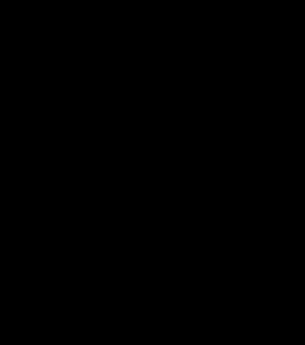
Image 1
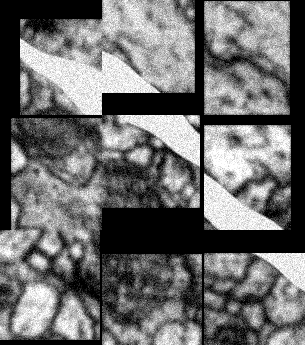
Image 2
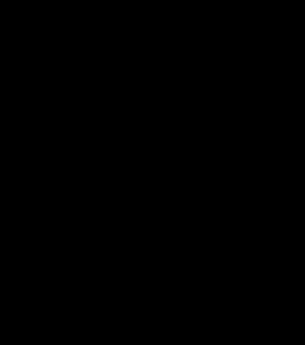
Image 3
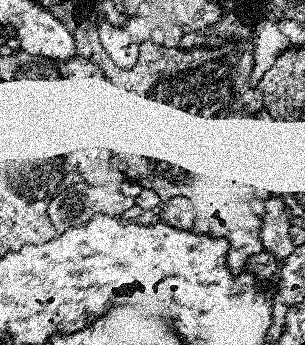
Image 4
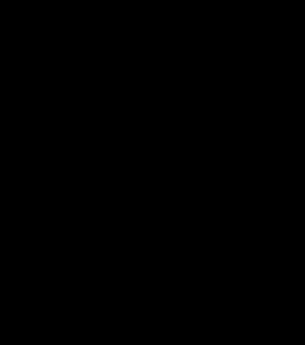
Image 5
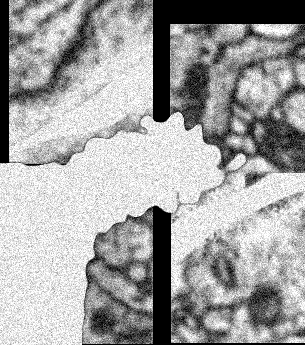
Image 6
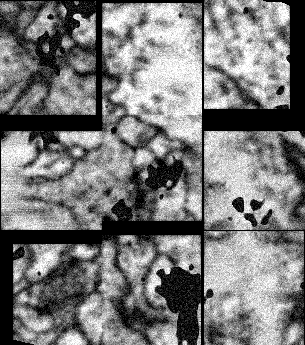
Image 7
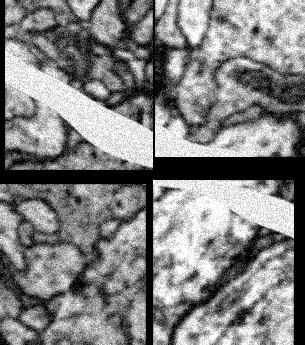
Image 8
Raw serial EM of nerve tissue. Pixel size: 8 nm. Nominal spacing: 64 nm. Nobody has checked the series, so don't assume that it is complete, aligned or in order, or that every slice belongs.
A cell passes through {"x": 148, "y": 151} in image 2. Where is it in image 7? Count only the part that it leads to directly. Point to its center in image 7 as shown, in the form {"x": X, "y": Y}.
{"x": 142, "y": 156}

